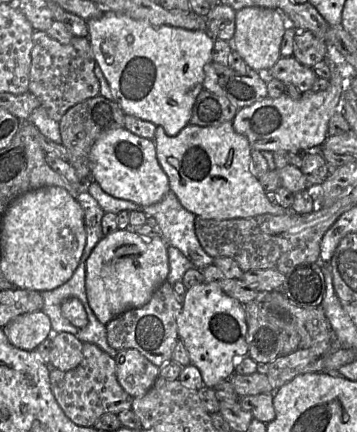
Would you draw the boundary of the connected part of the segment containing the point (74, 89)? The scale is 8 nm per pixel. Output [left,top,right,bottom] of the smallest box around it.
[29,30,100,122]

